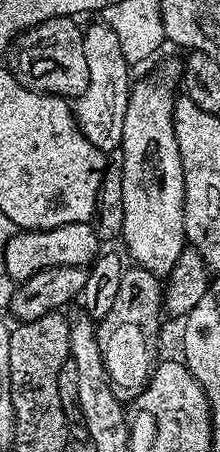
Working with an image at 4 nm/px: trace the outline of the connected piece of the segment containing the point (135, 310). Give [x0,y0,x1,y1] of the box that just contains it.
[96,266,164,402]

